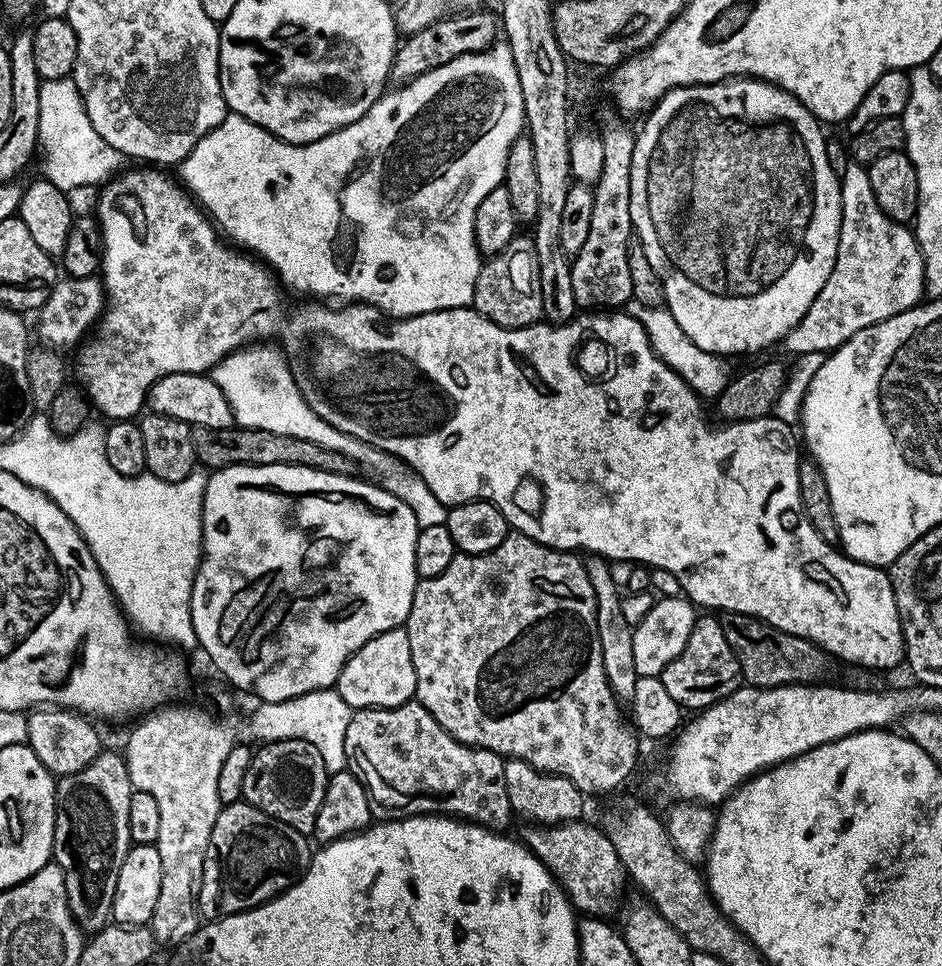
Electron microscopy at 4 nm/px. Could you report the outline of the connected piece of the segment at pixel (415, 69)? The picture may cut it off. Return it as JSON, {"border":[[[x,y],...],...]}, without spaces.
{"border":[[[468,12],[465,16],[445,15],[443,20],[435,20],[433,24],[426,26],[426,30],[418,30],[397,47],[391,79],[397,85],[408,84],[438,66],[446,66],[446,62],[454,62],[454,58],[462,54],[484,52],[497,40],[498,20],[488,12]]]}

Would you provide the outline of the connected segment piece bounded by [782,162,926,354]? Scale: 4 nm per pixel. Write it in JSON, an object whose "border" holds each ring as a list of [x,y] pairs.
{"border":[[[849,162],[840,186],[842,226],[838,254],[826,286],[810,302],[810,310],[782,341],[791,354],[831,353],[841,348],[858,330],[866,330],[891,316],[917,307],[925,299],[924,259],[913,229],[897,224],[881,210],[872,193],[868,169]]]}

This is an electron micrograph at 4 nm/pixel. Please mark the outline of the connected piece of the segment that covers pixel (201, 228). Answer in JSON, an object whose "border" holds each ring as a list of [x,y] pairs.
{"border":[[[156,166],[137,168],[140,168],[137,172],[124,170],[113,175],[99,189],[100,201],[94,212],[100,221],[100,233],[104,239],[102,283],[106,293],[106,307],[95,325],[94,335],[78,348],[83,391],[91,407],[108,416],[109,421],[139,417],[148,399],[148,389],[158,378],[175,372],[211,373],[232,352],[257,342],[271,341],[273,337],[280,340],[276,342],[292,369],[298,390],[314,414],[330,422],[330,426],[339,432],[358,438],[378,451],[387,452],[389,456],[409,464],[420,475],[422,482],[434,490],[434,498],[438,498],[438,502],[455,506],[471,500],[489,500],[507,518],[509,529],[526,534],[547,548],[556,548],[559,552],[603,556],[609,562],[626,560],[649,569],[670,570],[670,574],[678,578],[681,593],[701,609],[750,614],[770,622],[770,626],[778,626],[778,630],[786,630],[786,634],[812,640],[829,657],[841,656],[864,668],[896,668],[905,663],[904,635],[898,606],[894,602],[891,575],[883,568],[852,560],[843,551],[827,544],[818,530],[810,526],[810,518],[806,518],[802,510],[802,498],[798,494],[798,466],[802,452],[796,449],[798,436],[792,433],[793,425],[769,414],[757,420],[724,422],[719,425],[721,428],[711,428],[700,409],[701,397],[682,379],[677,369],[662,362],[662,358],[652,348],[642,322],[628,315],[627,311],[588,310],[573,316],[564,324],[541,322],[525,328],[503,328],[490,322],[490,318],[471,306],[389,318],[373,304],[344,302],[336,306],[340,308],[331,308],[328,302],[291,304],[284,297],[285,289],[272,269],[255,255],[245,254],[225,243],[199,203],[175,179],[172,181],[164,173],[167,171]]]}

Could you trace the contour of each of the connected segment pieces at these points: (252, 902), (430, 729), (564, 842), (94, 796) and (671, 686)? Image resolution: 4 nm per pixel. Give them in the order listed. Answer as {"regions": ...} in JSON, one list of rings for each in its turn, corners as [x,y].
{"regions":[[[[247,802],[223,805],[214,822],[214,830],[210,834],[210,842],[204,859],[202,870],[202,886],[200,887],[200,915],[205,921],[215,922],[221,916],[233,916],[246,912],[249,908],[257,908],[267,900],[272,900],[295,884],[304,875],[310,851],[308,852],[309,837],[303,832],[294,830],[258,810]]],[[[409,702],[407,704],[403,704],[402,706],[398,706],[397,708],[362,708],[356,711],[353,711],[352,717],[350,718],[350,726],[346,726],[346,738],[344,739],[346,742],[346,754],[348,755],[348,759],[350,761],[351,771],[355,772],[357,778],[359,780],[364,781],[364,788],[368,792],[368,798],[372,805],[372,815],[373,817],[380,818],[383,817],[385,821],[389,820],[404,820],[408,816],[430,816],[433,814],[443,814],[449,818],[459,818],[461,821],[469,822],[468,820],[473,820],[474,823],[480,824],[481,829],[484,830],[504,830],[500,828],[504,828],[507,826],[511,820],[514,820],[514,813],[512,807],[510,806],[510,798],[506,794],[506,778],[504,777],[504,761],[505,757],[498,755],[496,752],[491,752],[489,748],[472,748],[468,744],[463,744],[461,740],[456,740],[450,735],[450,733],[445,730],[445,728],[436,721],[436,719],[430,714],[430,710],[426,710],[419,702]]],[[[578,819],[571,820],[569,824],[532,826],[523,843],[531,849],[535,859],[552,873],[563,888],[564,895],[572,901],[573,909],[581,913],[584,911],[592,918],[608,918],[624,892],[626,873],[607,831],[600,829],[599,832],[594,825],[584,823],[583,819]]],[[[101,751],[100,757],[90,762],[86,770],[56,780],[52,860],[64,870],[66,898],[72,917],[88,934],[107,928],[112,920],[118,870],[122,870],[122,862],[133,845],[130,834],[130,798],[133,791],[128,766],[119,751]]],[[[704,614],[697,619],[694,630],[690,630],[686,650],[660,671],[659,678],[662,686],[666,686],[666,694],[670,694],[684,710],[708,708],[741,687],[738,658],[734,658],[734,650],[730,650],[730,642],[726,642],[726,634],[722,634],[722,626],[715,615]]]]}

